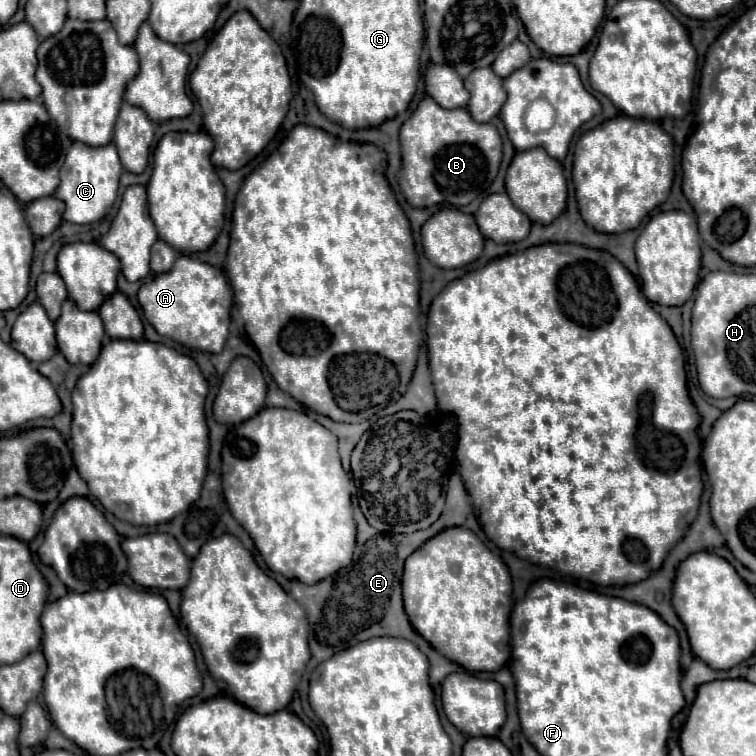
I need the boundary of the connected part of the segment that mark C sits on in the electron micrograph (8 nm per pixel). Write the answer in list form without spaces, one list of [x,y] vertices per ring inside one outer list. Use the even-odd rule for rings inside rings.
[[[73,143],[59,173],[59,179],[61,179],[59,189],[55,191],[55,197],[63,199],[65,203],[63,219],[77,225],[99,221],[117,199],[121,171],[123,169],[113,143],[103,147],[87,147],[83,143]]]

